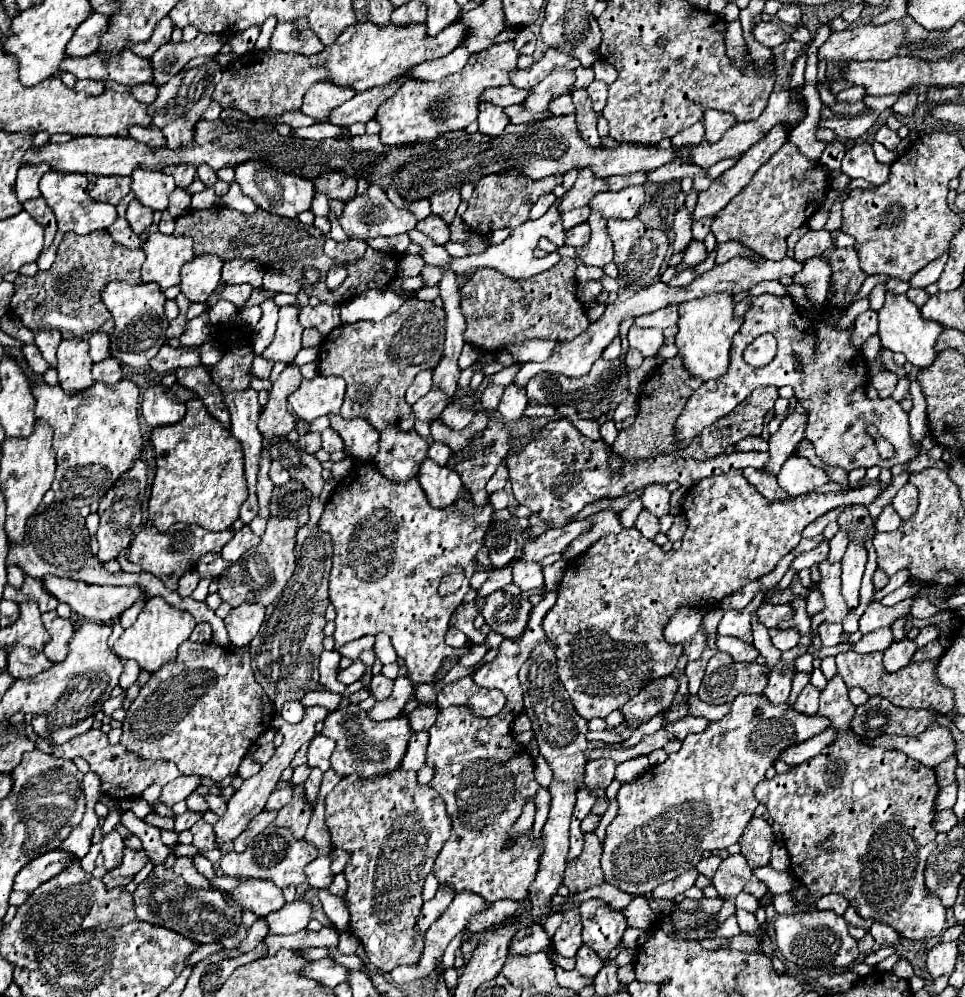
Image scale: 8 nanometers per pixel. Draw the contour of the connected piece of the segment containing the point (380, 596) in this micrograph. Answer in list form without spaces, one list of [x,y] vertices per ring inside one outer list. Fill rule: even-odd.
[[[354,464],[348,476],[344,476],[330,502],[320,516],[320,528],[332,536],[332,572],[330,572],[330,602],[336,608],[336,630],[334,630],[334,650],[352,642],[364,634],[388,634],[398,658],[404,660],[408,674],[406,678],[414,684],[434,682],[442,662],[446,658],[462,658],[468,646],[452,648],[444,642],[450,628],[450,618],[454,610],[464,602],[470,590],[470,578],[476,572],[476,554],[484,546],[484,532],[492,516],[490,504],[476,508],[472,500],[456,500],[448,508],[432,508],[418,484],[418,478],[406,484],[392,484],[376,472],[372,464]],[[462,566],[466,578],[462,588],[450,596],[438,594],[440,578],[448,568]]]

